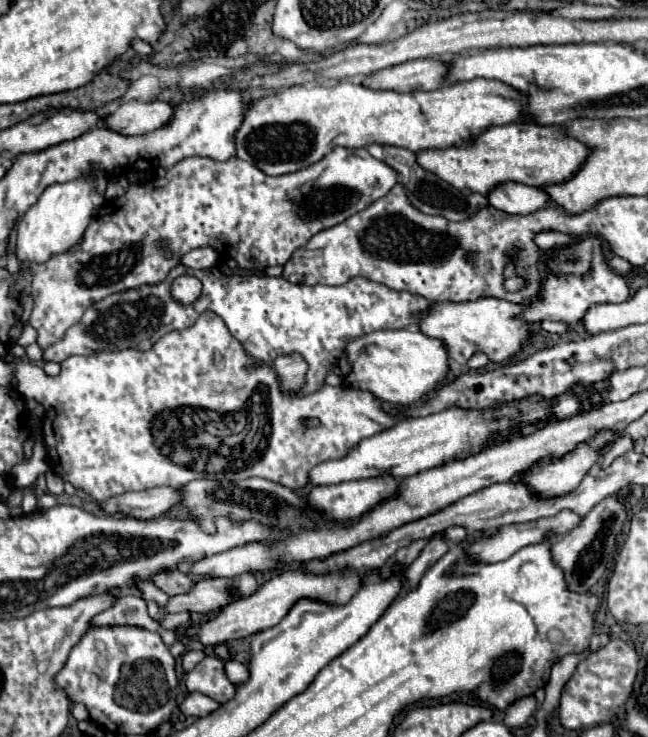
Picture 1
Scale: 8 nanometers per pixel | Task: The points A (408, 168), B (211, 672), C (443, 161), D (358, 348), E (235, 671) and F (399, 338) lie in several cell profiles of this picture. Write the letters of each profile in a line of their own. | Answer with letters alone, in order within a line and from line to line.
A
B
C
D F
E

